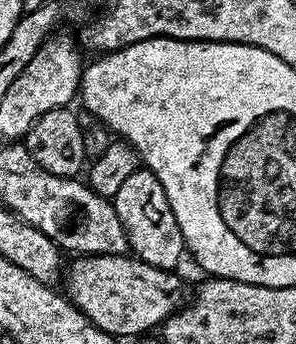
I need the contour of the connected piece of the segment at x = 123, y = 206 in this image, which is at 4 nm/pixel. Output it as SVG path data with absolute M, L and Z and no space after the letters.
M141 170L130 174L114 197L114 203L118 218L126 230L131 255L150 266L169 270L181 267L180 259L186 256L184 235L178 226L178 218L174 218L170 198L166 198L166 190L162 190L162 182L158 182L153 172Z

